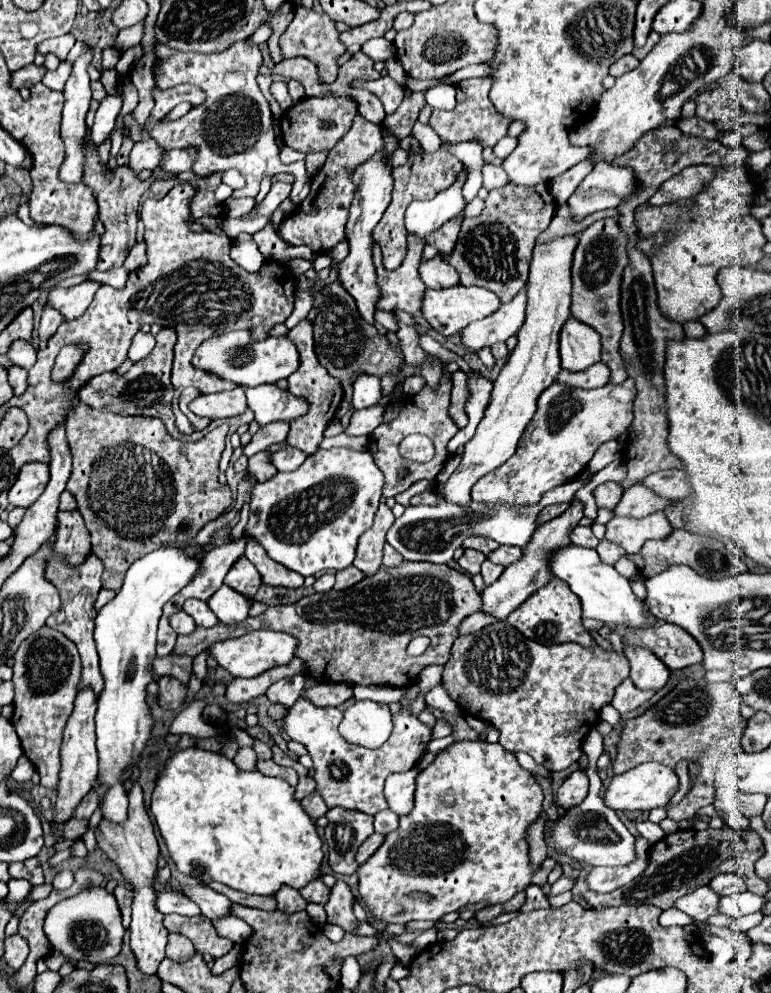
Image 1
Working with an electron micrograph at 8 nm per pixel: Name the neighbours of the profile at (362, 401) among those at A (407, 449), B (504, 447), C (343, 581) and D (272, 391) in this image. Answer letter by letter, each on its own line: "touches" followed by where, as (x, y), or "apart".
A: apart
B: apart
C: apart
D: apart

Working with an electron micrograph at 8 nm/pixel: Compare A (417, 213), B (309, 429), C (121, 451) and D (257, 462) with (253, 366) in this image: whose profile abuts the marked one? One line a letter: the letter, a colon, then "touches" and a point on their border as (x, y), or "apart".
A: apart
B: touches (297, 353)
C: apart
D: apart

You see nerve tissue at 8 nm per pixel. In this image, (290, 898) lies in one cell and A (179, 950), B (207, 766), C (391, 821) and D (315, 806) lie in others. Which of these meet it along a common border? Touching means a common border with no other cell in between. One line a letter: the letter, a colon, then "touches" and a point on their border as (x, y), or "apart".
A: apart
B: touches (287, 885)
C: apart
D: apart

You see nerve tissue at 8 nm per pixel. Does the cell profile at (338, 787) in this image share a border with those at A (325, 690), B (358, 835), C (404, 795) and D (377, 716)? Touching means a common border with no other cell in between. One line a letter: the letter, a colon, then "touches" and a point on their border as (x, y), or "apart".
A: touches (318, 705)
B: touches (353, 809)
C: touches (385, 782)
D: touches (362, 745)

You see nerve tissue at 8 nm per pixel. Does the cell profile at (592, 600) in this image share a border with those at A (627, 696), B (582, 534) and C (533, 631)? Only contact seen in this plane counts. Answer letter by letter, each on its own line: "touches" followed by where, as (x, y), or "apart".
A: apart
B: touches (582, 546)
C: touches (573, 591)

